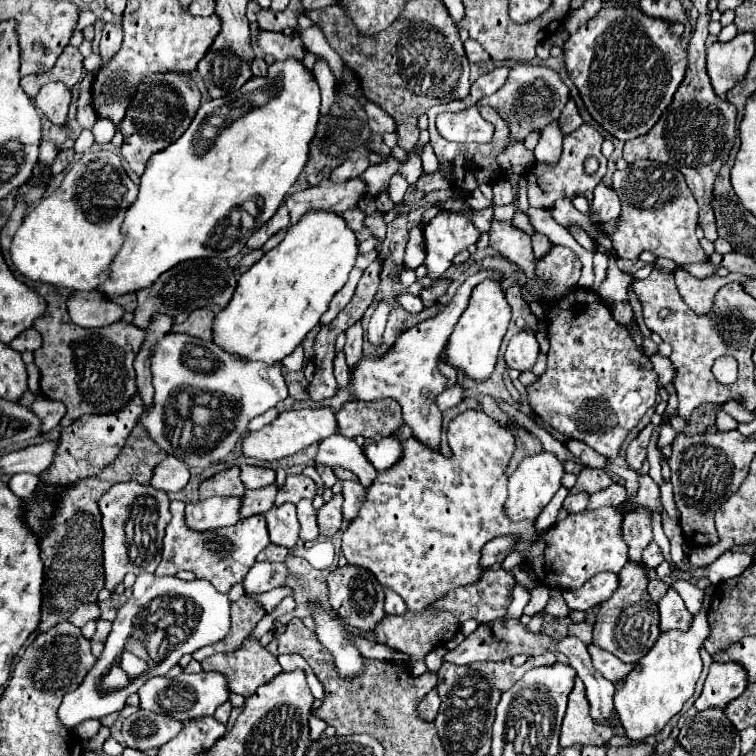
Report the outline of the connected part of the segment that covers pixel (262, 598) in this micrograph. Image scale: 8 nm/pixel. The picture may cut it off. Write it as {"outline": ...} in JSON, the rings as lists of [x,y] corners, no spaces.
{"outline":[[[278,587],[269,592],[263,593],[263,595],[249,595],[249,597],[255,599],[255,601],[259,601],[259,603],[263,603],[267,611],[273,611],[273,609],[281,603],[282,599],[286,596],[292,595],[292,593],[293,591],[288,587]]]}

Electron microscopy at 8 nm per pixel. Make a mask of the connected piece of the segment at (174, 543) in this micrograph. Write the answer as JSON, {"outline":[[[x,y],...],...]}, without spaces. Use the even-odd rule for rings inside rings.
{"outline":[[[171,501],[171,521],[167,525],[167,533],[163,539],[161,563],[157,567],[157,575],[175,575],[179,569],[193,571],[197,579],[207,579],[217,591],[229,593],[235,583],[243,583],[249,569],[255,565],[257,553],[269,545],[269,535],[265,527],[265,519],[261,515],[253,515],[249,519],[237,521],[231,527],[221,527],[205,533],[197,533],[187,529],[185,525],[185,503]]]}

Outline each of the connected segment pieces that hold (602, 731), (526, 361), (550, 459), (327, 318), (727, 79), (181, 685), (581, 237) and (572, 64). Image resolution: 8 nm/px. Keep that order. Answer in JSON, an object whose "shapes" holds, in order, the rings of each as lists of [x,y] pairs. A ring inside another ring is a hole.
{"shapes":[[[[581,679],[575,681],[575,687],[569,695],[567,713],[561,725],[561,737],[559,747],[571,747],[571,745],[597,745],[601,747],[607,739],[615,735],[613,729],[607,729],[603,725],[597,725],[589,717],[589,703],[585,697],[585,687]]],[[[521,331],[509,339],[505,349],[505,363],[509,369],[531,371],[539,355],[539,343],[533,331]]],[[[543,451],[537,455],[531,455],[519,463],[515,473],[509,477],[509,495],[505,501],[505,513],[511,521],[523,521],[523,519],[537,519],[543,507],[551,501],[551,497],[561,487],[561,477],[565,475],[563,465],[557,461],[555,455]]],[[[353,269],[353,271],[351,271],[351,277],[347,279],[347,285],[343,285],[343,289],[341,289],[339,293],[335,293],[335,297],[333,297],[333,301],[331,301],[329,309],[327,309],[327,313],[321,317],[321,325],[329,325],[329,323],[337,317],[337,313],[351,301],[361,273],[363,273],[361,269]]],[[[737,33],[727,43],[717,41],[711,47],[707,47],[707,73],[717,95],[727,93],[735,83],[739,83],[745,77],[753,53],[753,33]]],[[[181,673],[175,679],[167,679],[167,677],[149,679],[137,693],[139,693],[141,709],[163,713],[163,715],[175,717],[179,721],[189,721],[189,719],[213,715],[215,709],[227,701],[229,687],[221,673],[197,673],[197,675]]],[[[569,226],[568,229],[570,230],[573,237],[576,241],[588,251],[594,253],[596,251],[595,244],[591,237],[583,230],[581,227],[578,226]]],[[[633,5],[603,7],[593,19],[589,19],[589,23],[583,23],[563,47],[565,69],[579,89],[585,109],[607,133],[621,141],[647,135],[649,129],[659,121],[663,111],[669,107],[677,87],[685,77],[687,49],[681,45],[681,37],[671,33],[671,25],[673,21],[649,17]]]]}

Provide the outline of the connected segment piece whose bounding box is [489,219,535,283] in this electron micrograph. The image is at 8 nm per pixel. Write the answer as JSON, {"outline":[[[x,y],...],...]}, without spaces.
{"outline":[[[493,219],[489,229],[489,245],[509,261],[517,263],[525,271],[527,283],[533,283],[535,261],[531,253],[531,239],[527,233],[515,229],[513,223]]]}

